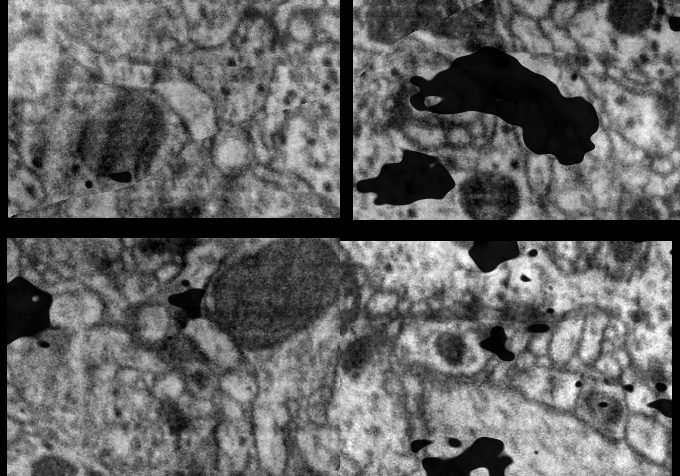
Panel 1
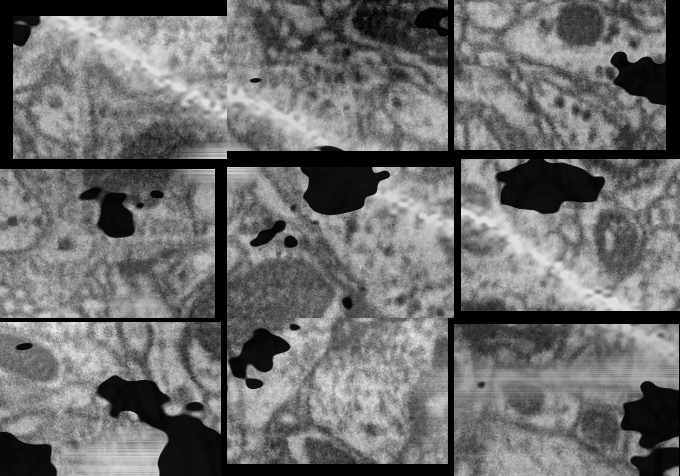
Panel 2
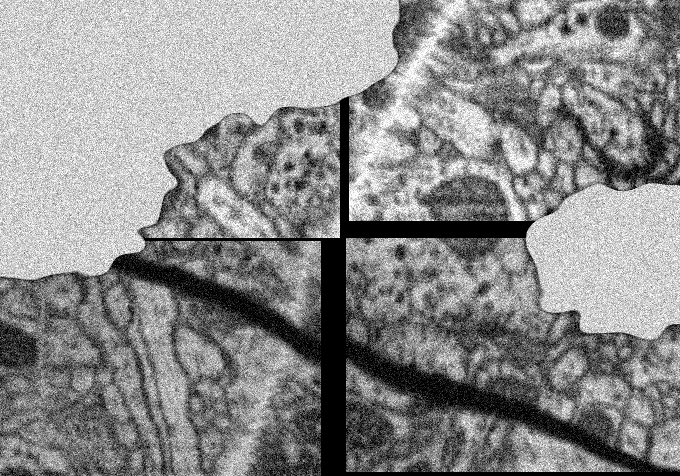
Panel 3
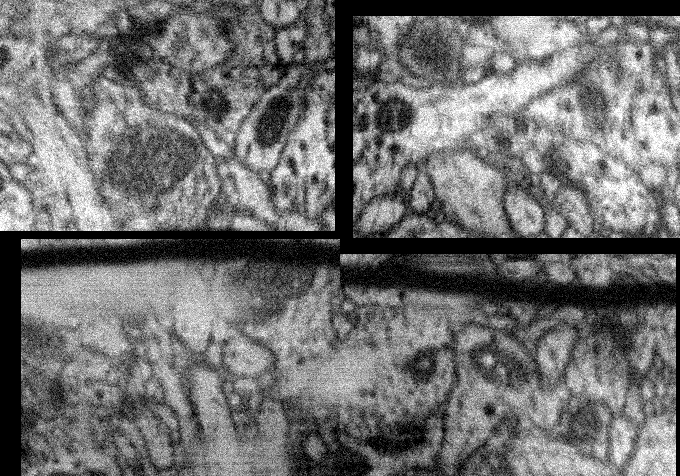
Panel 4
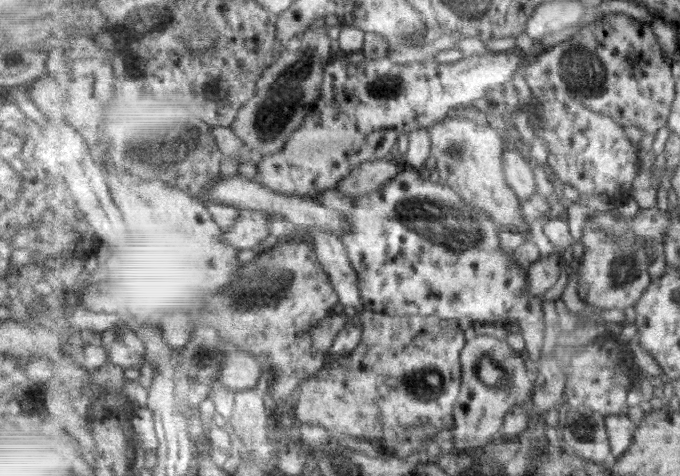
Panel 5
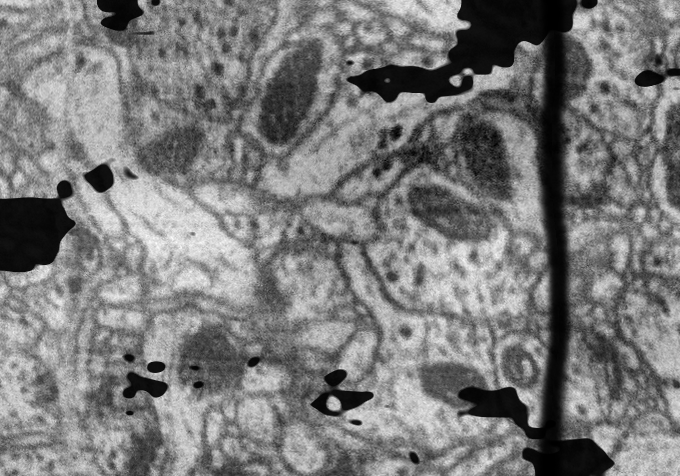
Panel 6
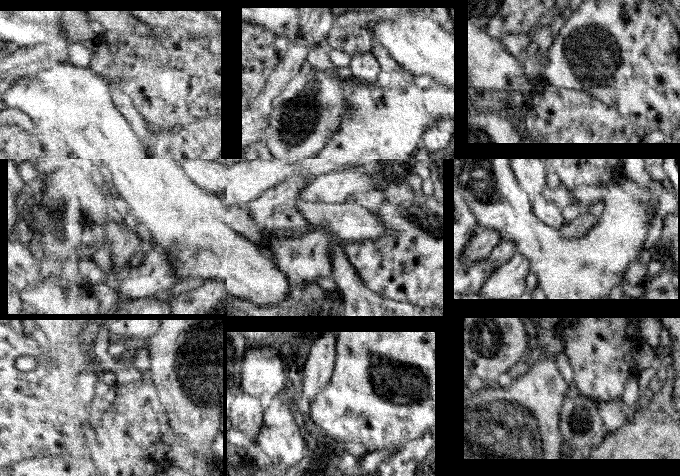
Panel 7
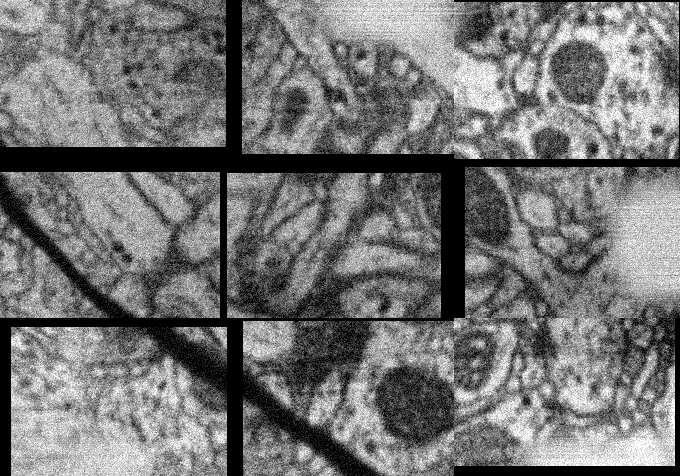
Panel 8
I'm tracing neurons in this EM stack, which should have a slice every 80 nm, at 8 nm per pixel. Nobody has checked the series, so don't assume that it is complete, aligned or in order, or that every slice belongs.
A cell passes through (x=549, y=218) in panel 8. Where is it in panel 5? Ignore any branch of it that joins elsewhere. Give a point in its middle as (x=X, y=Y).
(x=520, y=169)

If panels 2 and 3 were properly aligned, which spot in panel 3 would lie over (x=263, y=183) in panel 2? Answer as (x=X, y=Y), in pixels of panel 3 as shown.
(x=244, y=214)

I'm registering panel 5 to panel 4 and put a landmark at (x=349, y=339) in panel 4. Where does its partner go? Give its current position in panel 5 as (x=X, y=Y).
(x=361, y=345)

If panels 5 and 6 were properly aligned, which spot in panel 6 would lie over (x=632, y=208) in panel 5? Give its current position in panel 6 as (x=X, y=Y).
(x=605, y=208)

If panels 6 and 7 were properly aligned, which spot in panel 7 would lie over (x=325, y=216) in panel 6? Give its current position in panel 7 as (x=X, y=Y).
(x=304, y=208)

